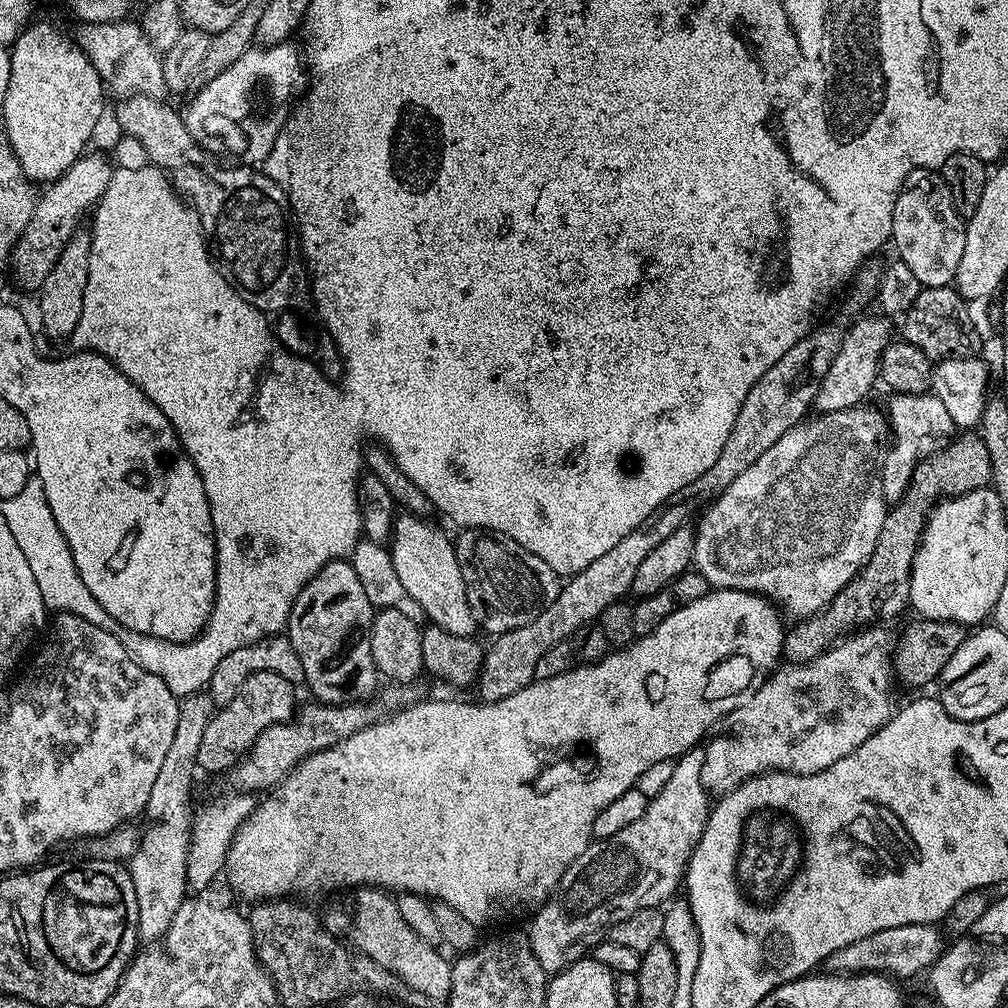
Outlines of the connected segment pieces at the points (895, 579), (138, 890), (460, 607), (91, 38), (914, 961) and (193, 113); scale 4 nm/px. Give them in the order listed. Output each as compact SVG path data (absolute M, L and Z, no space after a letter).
M956 434L945 444L948 444L945 448L940 448L937 452L932 450L921 456L920 461L916 464L914 474L908 483L908 489L902 494L902 498L897 504L889 507L886 518L882 522L882 534L878 534L878 542L874 546L874 554L870 554L870 558L864 563L864 568L861 572L837 594L834 602L830 602L830 606L826 606L824 611L807 617L803 623L793 623L796 625L793 628L791 625L785 631L782 656L787 663L805 664L806 662L810 662L814 658L818 658L826 650L830 650L832 645L839 644L843 637L859 629L876 626L881 622L888 622L884 620L892 620L895 616L902 615L904 607L906 609L909 607L912 562L916 557L916 547L920 544L920 536L924 532L924 526L928 523L928 513L941 500L961 496L979 488L989 487L992 482L990 454L986 450L984 443L981 442L979 435Z
M201 690L180 700L178 726L174 730L170 751L158 769L158 778L154 786L150 786L146 816L152 819L152 825L142 832L136 852L126 864L134 882L134 894L138 898L138 926L140 940L144 942L156 942L164 936L174 914L178 912L178 906L182 906L189 891L186 862L188 846L192 842L194 819L194 807L190 804L192 783L195 782L196 776L198 777L198 745L202 742L202 734L210 722L213 711L212 697L207 691Z
M397 515L390 533L390 551L394 568L410 598L422 606L431 623L450 630L450 634L475 637L478 621L466 598L466 582L462 582L462 566L458 566L456 545L436 524L420 516Z
M129 19L105 24L84 24L81 27L78 43L81 50L90 58L94 70L98 70L109 93L117 92L117 97L154 96L163 97L168 92L166 78L162 74L164 61L161 53L146 38L139 23L130 24Z
M911 924L890 926L890 930L878 930L858 942L842 946L826 961L826 968L832 974L855 974L857 972L878 972L881 976L901 978L927 973L932 965L946 951L946 936L935 924Z
M292 42L253 46L230 70L222 70L218 78L203 85L188 112L183 113L184 121L194 139L213 156L244 166L259 165L267 160L305 80L305 65L304 68L300 65L300 56Z

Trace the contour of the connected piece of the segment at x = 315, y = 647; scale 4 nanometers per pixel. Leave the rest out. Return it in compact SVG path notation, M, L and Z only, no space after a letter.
M347 559L332 560L294 598L286 635L302 658L304 684L321 704L355 704L375 693L378 673L370 650L373 606Z

